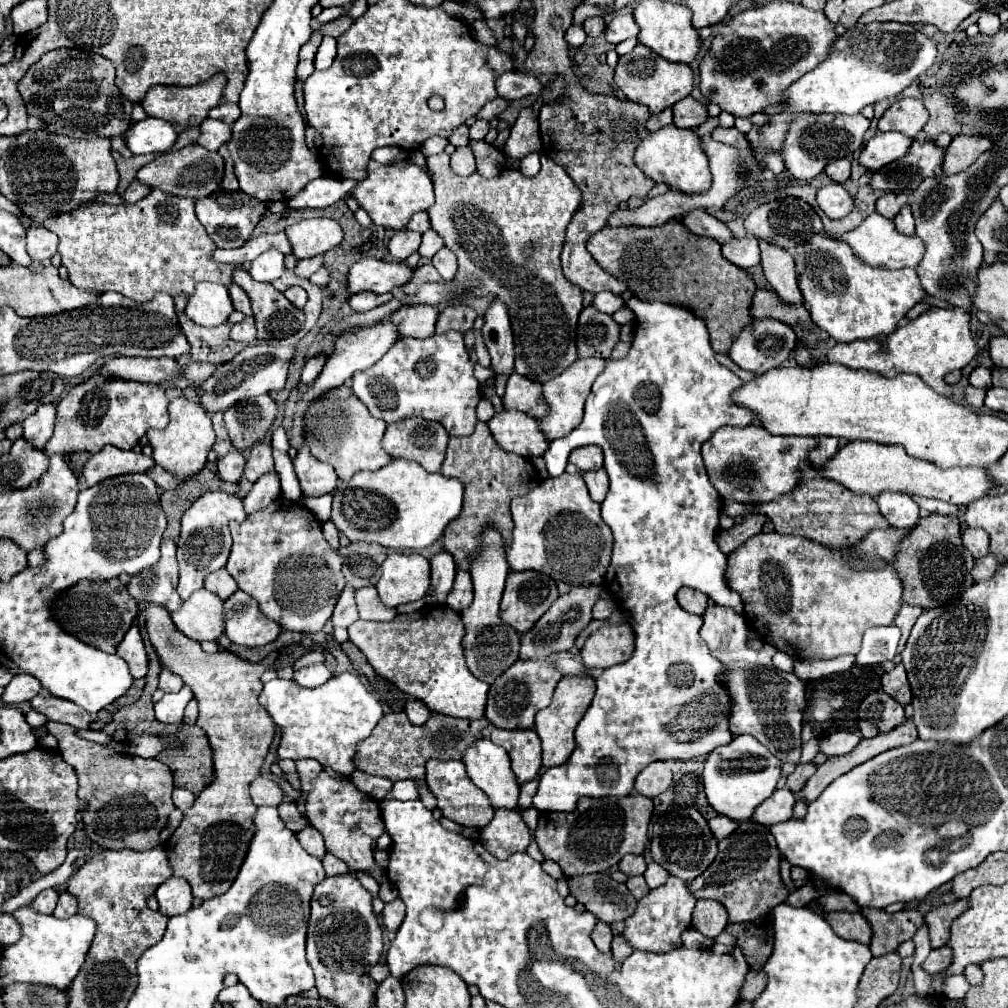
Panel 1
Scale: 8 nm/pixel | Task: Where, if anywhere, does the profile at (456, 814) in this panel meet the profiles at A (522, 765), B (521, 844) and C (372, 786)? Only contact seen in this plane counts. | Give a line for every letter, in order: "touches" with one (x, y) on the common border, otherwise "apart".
A: apart
B: touches (488, 821)
C: apart

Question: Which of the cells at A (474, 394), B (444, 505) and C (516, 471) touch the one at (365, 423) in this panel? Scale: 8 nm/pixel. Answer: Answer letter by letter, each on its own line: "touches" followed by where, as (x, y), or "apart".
A: touches (365, 405)
B: touches (366, 470)
C: apart

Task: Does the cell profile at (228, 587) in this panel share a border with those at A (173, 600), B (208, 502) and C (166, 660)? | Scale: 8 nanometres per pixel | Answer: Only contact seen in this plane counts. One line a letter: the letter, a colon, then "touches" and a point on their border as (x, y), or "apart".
A: apart
B: touches (209, 574)
C: apart

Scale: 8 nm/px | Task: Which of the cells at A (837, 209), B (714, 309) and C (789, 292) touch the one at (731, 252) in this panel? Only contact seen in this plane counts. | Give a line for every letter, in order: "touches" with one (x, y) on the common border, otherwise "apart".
A: apart
B: touches (729, 260)
C: touches (759, 251)

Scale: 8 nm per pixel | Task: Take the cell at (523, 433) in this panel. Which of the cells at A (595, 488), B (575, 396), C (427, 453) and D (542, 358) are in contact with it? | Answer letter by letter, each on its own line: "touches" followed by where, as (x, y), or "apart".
A: apart
B: touches (542, 431)
C: apart
D: apart

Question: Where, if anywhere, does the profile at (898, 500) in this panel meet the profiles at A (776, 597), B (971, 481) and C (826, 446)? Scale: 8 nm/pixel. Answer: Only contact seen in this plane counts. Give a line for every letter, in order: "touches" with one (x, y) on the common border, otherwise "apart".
A: touches (899, 526)
B: touches (895, 491)
C: apart

